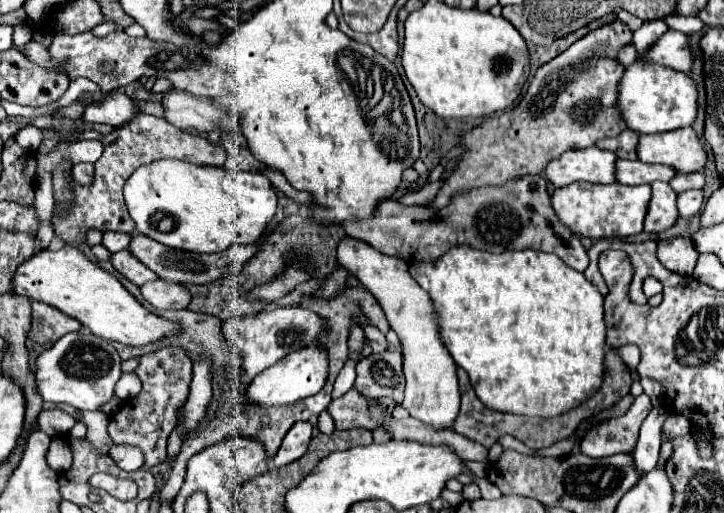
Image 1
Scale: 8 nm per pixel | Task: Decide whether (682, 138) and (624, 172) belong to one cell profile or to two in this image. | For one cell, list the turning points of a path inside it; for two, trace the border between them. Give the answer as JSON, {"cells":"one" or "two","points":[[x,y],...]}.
{"cells":"two","points":[[638,160],[649,164],[669,165],[670,167],[677,169],[677,172]]}

